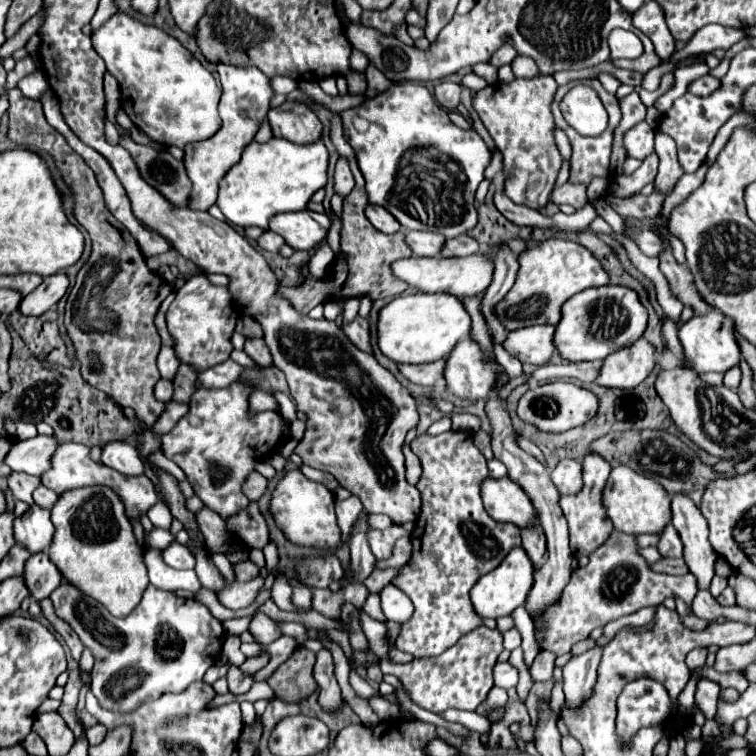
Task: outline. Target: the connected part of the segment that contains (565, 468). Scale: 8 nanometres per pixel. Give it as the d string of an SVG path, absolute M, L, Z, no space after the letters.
M564 459L556 469L552 471L552 481L560 495L572 495L578 493L584 487L582 481L582 465L576 459Z

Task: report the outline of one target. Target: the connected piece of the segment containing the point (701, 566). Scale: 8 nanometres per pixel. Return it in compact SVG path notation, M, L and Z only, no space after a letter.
M684 495L672 497L672 525L682 539L684 561L688 571L696 577L698 589L710 589L710 581L716 575L714 563L718 553L708 541L708 525L696 503Z

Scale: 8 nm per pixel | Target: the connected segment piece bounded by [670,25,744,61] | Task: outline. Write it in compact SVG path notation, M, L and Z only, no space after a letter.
M708 25L700 29L684 49L675 51L671 61L685 58L690 53L702 53L702 51L714 51L714 49L728 49L730 45L738 43L744 37L742 29L732 29L732 27L722 27L722 25Z

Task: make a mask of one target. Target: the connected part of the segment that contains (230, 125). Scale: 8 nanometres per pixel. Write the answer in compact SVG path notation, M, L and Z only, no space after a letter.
M218 65L218 75L222 83L222 97L218 105L218 113L222 119L222 127L218 133L210 139L204 139L200 143L186 145L184 165L188 171L188 177L192 181L192 197L190 207L208 211L212 203L216 203L218 197L218 183L228 173L232 165L240 161L242 149L254 139L256 131L260 129L260 123L266 119L266 113L270 109L270 99L274 97L274 91L270 87L270 79L260 73L256 67L230 67L230 65Z

